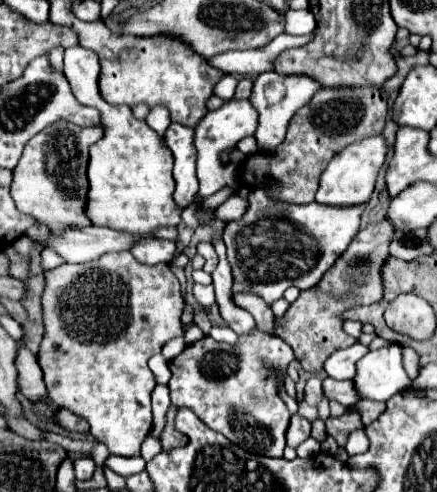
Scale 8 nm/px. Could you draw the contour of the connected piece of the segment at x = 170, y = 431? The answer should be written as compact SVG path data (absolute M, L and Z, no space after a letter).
M171 405L167 413L167 426L163 430L163 434L161 434L161 446L163 446L163 450L171 450L171 448L187 444L187 436L177 434L175 429L174 421L176 413L177 407Z

